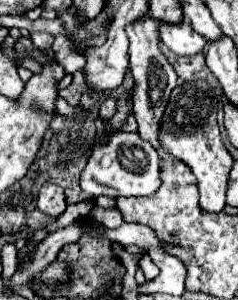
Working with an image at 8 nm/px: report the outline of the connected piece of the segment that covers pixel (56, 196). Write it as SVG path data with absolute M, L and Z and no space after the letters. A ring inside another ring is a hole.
M45 183L37 197L37 207L39 207L39 211L43 211L49 217L59 217L67 209L63 189L55 183Z

